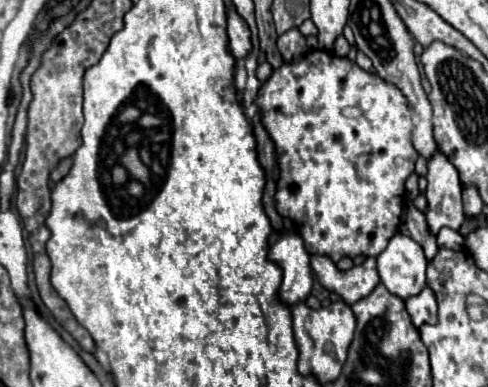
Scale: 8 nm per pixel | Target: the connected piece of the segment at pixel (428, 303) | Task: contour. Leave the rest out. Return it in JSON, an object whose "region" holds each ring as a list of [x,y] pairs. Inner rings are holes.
{"region":[[[424,287],[418,295],[406,299],[406,309],[416,327],[420,327],[422,323],[436,323],[436,319],[438,319],[436,299],[434,299],[434,293],[430,291],[430,287]]]}

